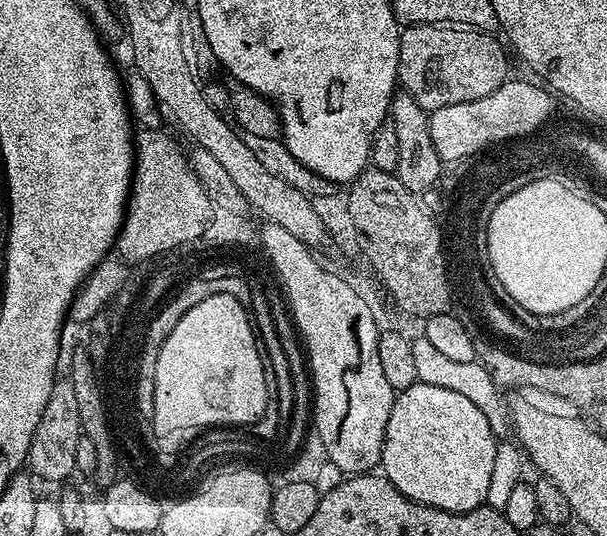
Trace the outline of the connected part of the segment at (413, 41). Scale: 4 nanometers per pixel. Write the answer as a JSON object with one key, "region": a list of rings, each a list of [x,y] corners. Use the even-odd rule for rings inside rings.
{"region":[[[406,25],[399,34],[399,84],[402,91],[410,94],[421,107],[428,110],[457,102],[473,102],[473,98],[485,98],[485,94],[493,94],[493,90],[497,90],[497,86],[501,86],[509,76],[504,45],[500,44],[486,31],[466,26]]]}

